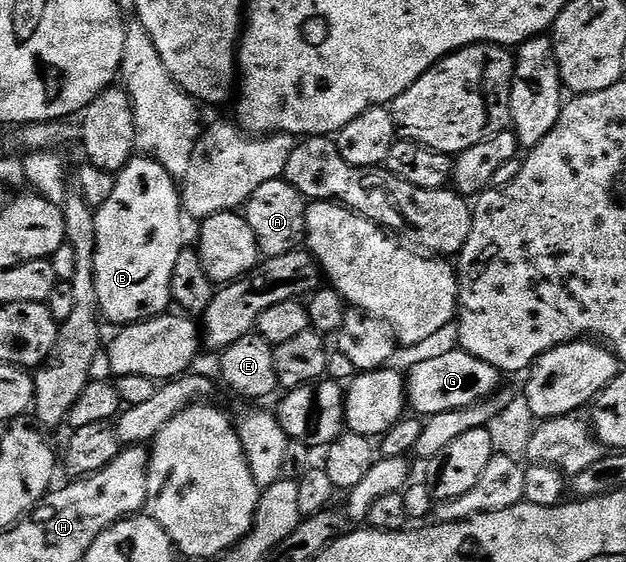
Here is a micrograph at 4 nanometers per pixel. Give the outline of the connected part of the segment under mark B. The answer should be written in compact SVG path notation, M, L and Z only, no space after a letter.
M133 157L116 175L114 193L106 205L95 208L96 252L94 253L94 289L98 289L101 316L115 325L141 323L163 315L173 306L172 278L174 261L185 250L184 221L181 208L181 188L158 161L147 157Z

